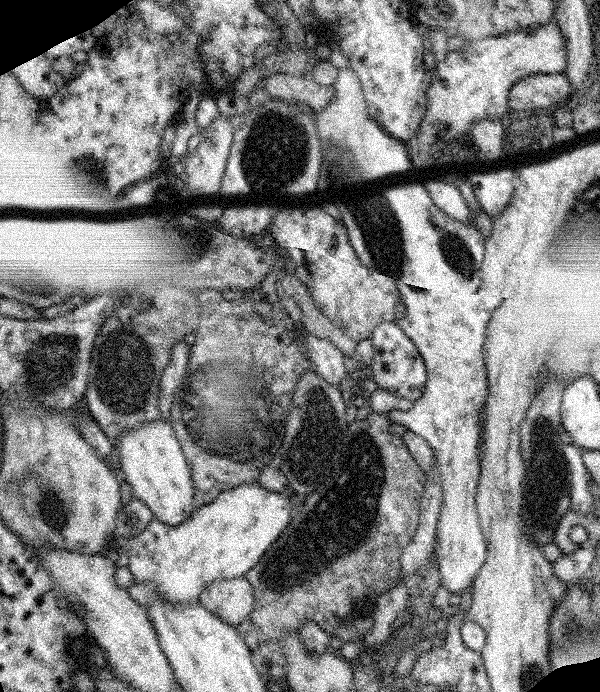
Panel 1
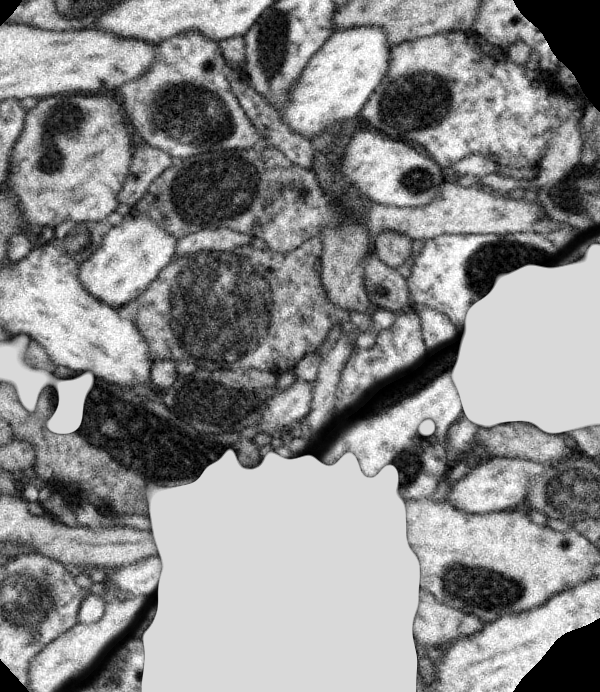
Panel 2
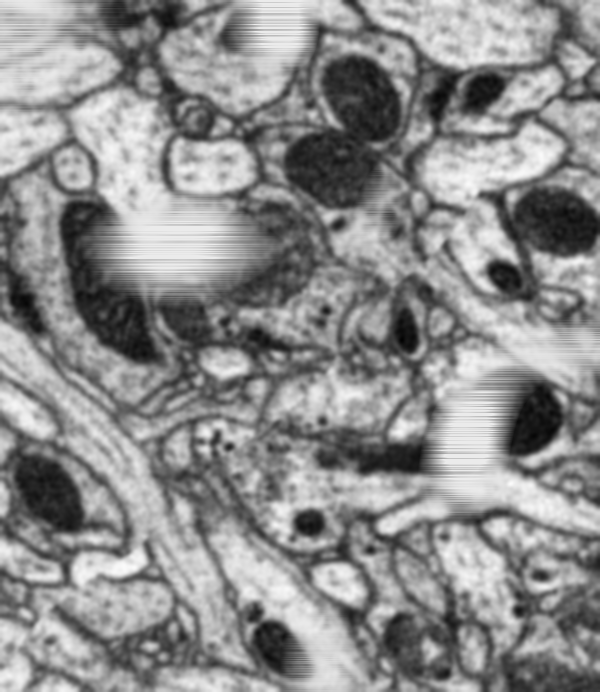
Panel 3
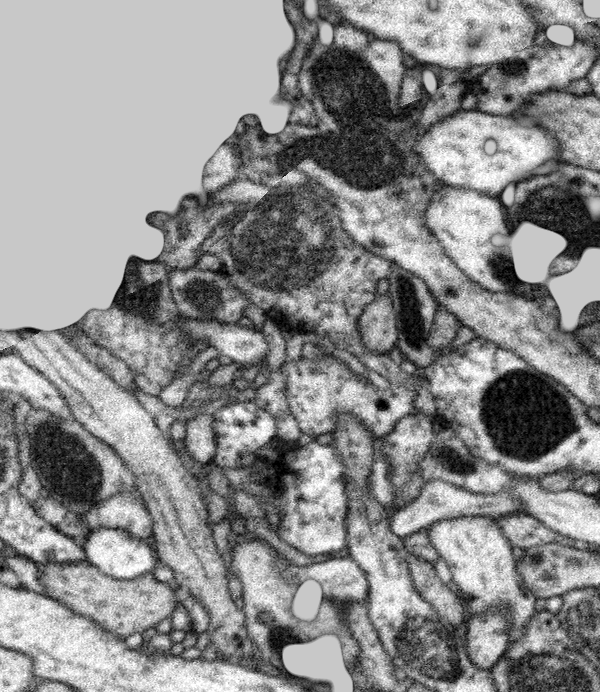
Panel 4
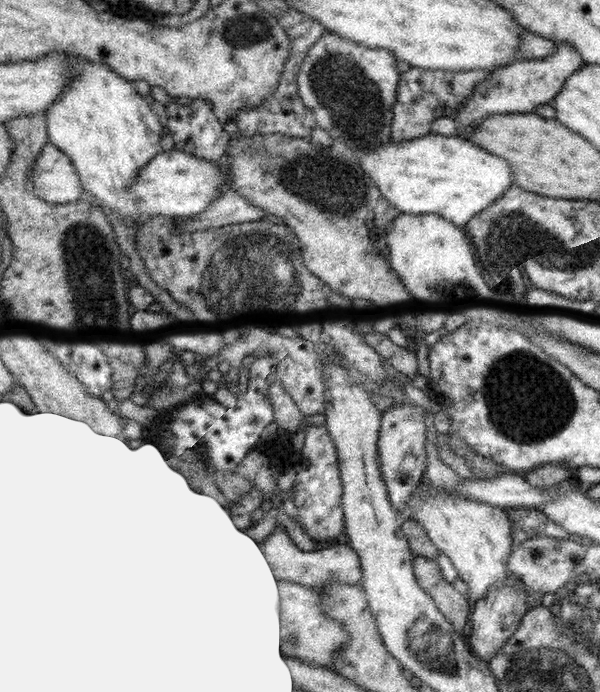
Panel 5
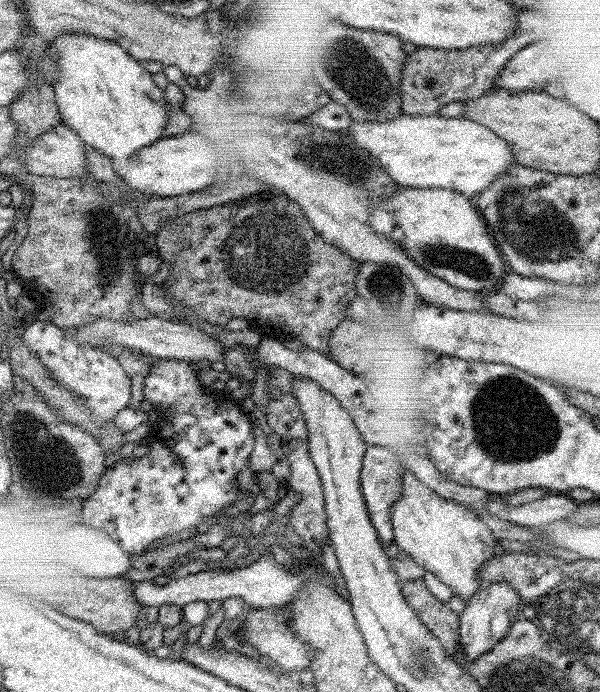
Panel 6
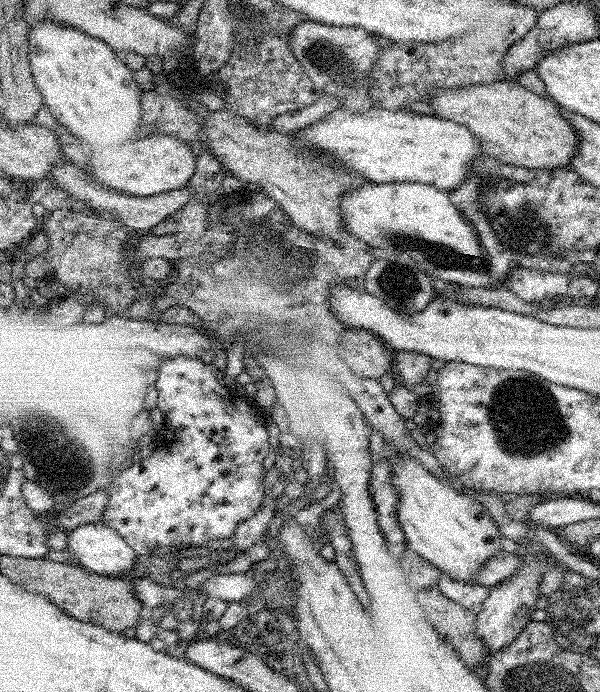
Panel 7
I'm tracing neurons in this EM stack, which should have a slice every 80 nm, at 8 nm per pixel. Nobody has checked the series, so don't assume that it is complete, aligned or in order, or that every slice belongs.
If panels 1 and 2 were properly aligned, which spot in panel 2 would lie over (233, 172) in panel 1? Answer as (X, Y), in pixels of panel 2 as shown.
(474, 240)

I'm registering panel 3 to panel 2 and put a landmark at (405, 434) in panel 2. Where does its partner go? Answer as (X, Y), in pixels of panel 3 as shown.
(328, 501)

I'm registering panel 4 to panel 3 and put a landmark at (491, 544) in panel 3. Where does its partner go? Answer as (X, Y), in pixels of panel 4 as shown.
(497, 545)

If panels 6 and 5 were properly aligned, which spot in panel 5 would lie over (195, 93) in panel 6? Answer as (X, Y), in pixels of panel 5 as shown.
(180, 111)

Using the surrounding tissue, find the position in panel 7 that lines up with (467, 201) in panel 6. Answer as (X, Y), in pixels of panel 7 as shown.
(453, 200)

